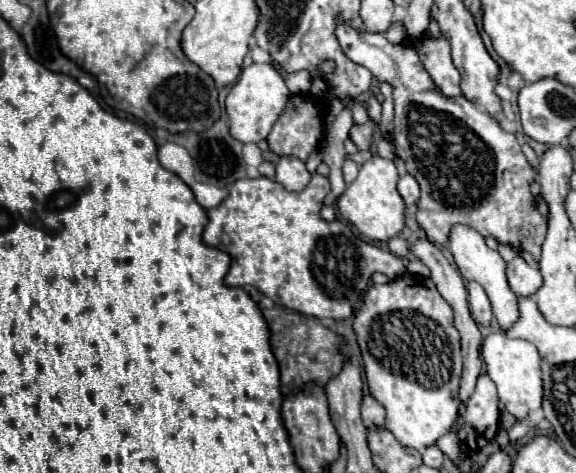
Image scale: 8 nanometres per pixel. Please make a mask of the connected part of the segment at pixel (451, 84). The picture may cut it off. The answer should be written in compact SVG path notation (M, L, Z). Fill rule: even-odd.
M431 34L411 42L411 48L417 50L419 58L421 58L421 66L429 72L429 76L433 78L435 86L449 98L461 96L461 88L459 88L459 70L453 66L451 60L451 46L449 46L449 38L445 38L445 34L441 34L439 38L433 38Z

